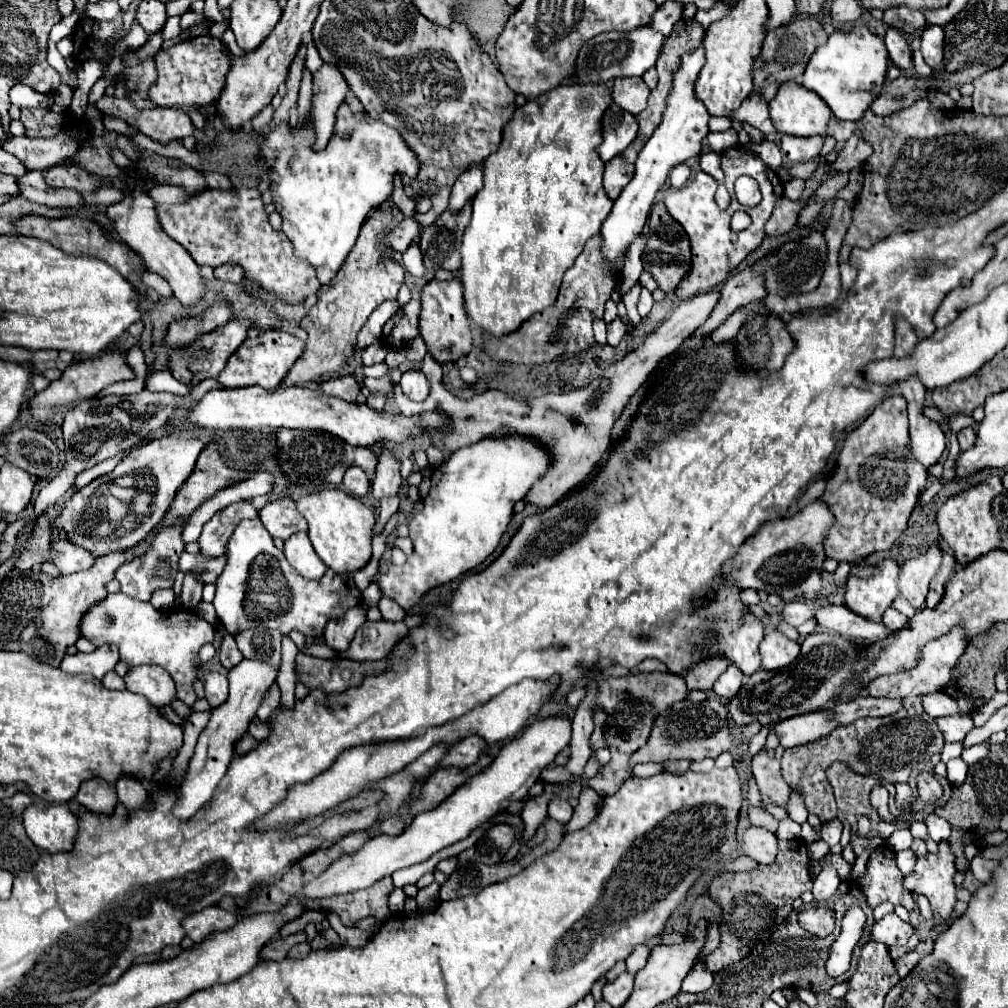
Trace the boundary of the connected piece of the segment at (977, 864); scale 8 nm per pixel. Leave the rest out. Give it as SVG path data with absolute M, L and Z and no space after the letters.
M980 853L970 861L970 871L974 873L974 877L980 881L980 883L986 883L990 879L990 873L992 869L996 867L998 863L996 861L988 861L988 859L982 859Z

